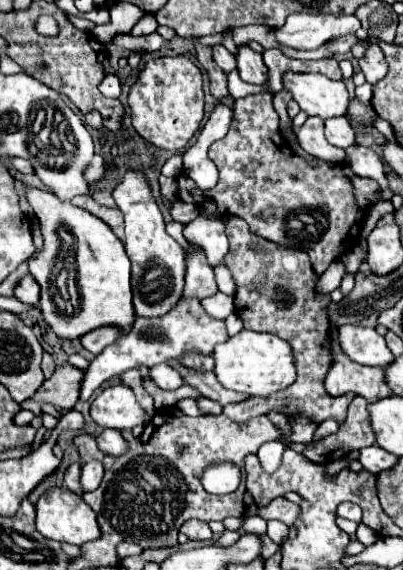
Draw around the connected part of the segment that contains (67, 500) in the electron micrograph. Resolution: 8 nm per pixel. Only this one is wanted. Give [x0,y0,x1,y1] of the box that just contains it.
[36,488,102,546]

